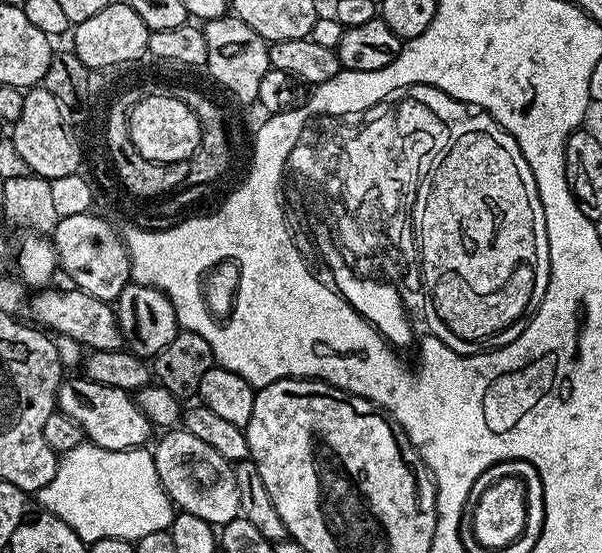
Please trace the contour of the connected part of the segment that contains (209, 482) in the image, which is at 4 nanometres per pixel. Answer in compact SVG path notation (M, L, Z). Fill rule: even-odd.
M171 428L164 434L167 435L153 446L153 453L157 476L172 503L182 513L197 516L216 528L240 517L234 465L226 462L218 452L213 452L209 444L197 440L197 436L193 436L188 430Z

